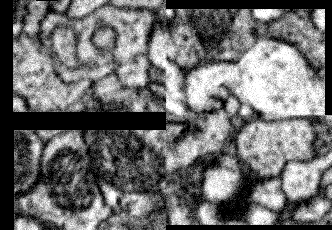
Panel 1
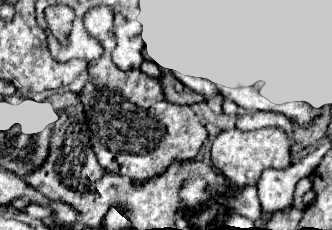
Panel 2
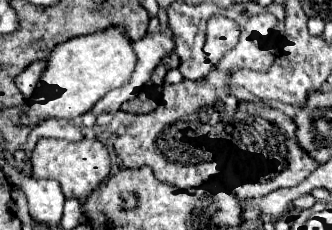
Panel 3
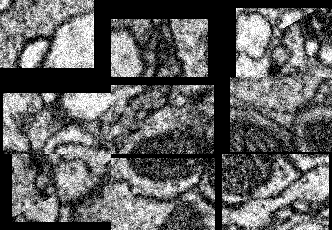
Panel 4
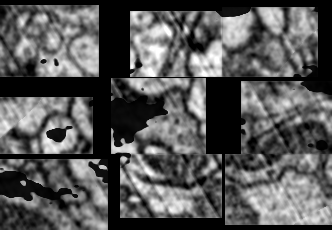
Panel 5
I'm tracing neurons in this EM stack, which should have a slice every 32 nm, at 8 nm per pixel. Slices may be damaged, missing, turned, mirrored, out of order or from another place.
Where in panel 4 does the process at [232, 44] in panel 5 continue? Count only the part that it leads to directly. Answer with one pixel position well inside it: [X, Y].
[84, 48]

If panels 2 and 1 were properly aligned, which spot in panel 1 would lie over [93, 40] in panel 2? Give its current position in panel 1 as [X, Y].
[100, 59]

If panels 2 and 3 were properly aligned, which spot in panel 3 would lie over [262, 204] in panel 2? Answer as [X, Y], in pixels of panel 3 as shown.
[59, 214]

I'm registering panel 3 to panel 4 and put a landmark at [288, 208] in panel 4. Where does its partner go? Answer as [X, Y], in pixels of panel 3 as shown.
[308, 196]

